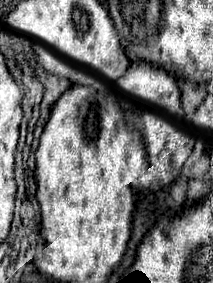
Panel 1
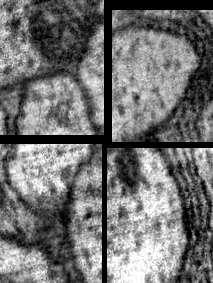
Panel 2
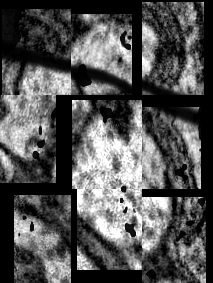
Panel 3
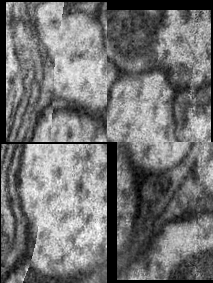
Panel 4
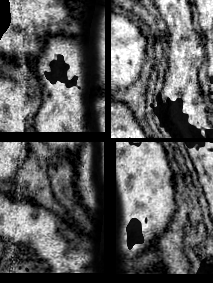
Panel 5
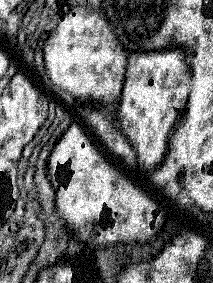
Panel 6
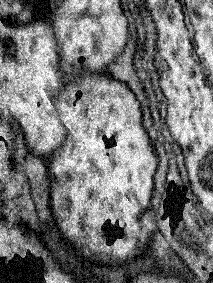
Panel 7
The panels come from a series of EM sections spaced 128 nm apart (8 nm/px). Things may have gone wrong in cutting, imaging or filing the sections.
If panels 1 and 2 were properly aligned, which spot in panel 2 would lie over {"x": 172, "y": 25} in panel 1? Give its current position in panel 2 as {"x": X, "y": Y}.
{"x": 33, "y": 45}

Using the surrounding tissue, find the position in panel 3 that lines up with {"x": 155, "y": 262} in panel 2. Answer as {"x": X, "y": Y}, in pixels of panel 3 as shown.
{"x": 148, "y": 230}

